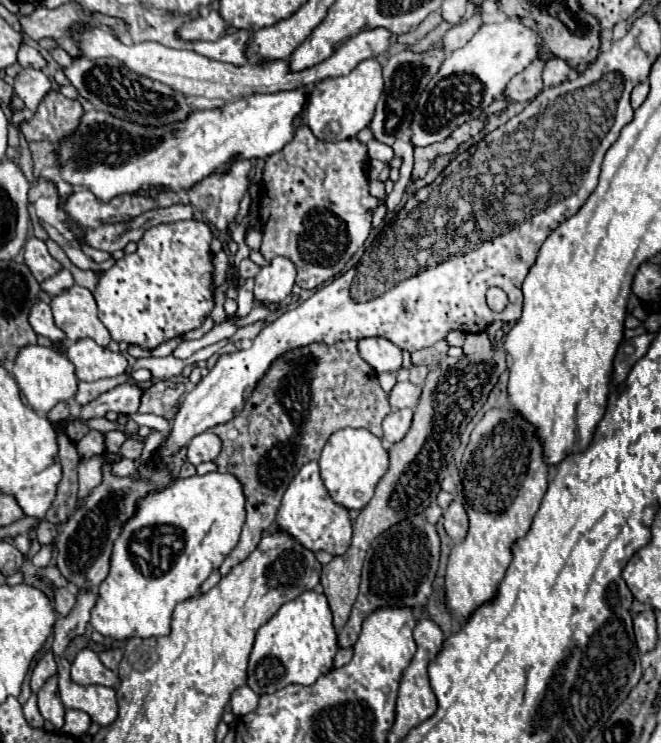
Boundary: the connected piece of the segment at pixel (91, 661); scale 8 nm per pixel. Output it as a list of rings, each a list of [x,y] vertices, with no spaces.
[[[81,649],[71,665],[71,681],[79,685],[107,685],[115,687],[119,683],[117,675],[107,669],[95,651],[91,649]]]

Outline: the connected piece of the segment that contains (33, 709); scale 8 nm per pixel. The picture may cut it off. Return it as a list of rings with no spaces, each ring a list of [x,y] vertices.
[[[33,693],[29,699],[27,699],[27,703],[23,705],[23,713],[25,713],[25,719],[27,719],[27,723],[31,725],[31,727],[43,727],[43,717],[39,715],[39,709],[37,709],[37,695]]]

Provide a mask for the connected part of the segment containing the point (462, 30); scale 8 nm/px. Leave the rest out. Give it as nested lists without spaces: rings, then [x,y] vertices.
[[[481,9],[475,11],[473,17],[471,17],[469,21],[459,23],[459,25],[451,27],[451,29],[445,33],[445,37],[443,37],[443,41],[441,41],[443,51],[453,53],[455,49],[463,47],[463,45],[465,45],[465,43],[475,35],[475,31],[477,31],[479,27],[481,27]]]

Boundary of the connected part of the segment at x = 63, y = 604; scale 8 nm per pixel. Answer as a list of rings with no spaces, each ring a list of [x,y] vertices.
[[[57,587],[55,589],[55,597],[53,597],[53,605],[55,605],[57,613],[69,615],[69,611],[75,605],[75,595],[67,587]]]

